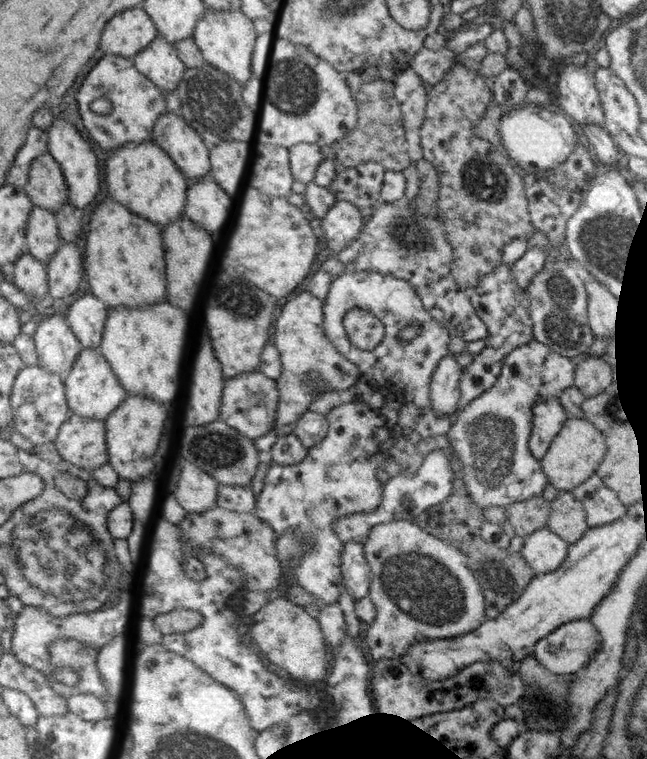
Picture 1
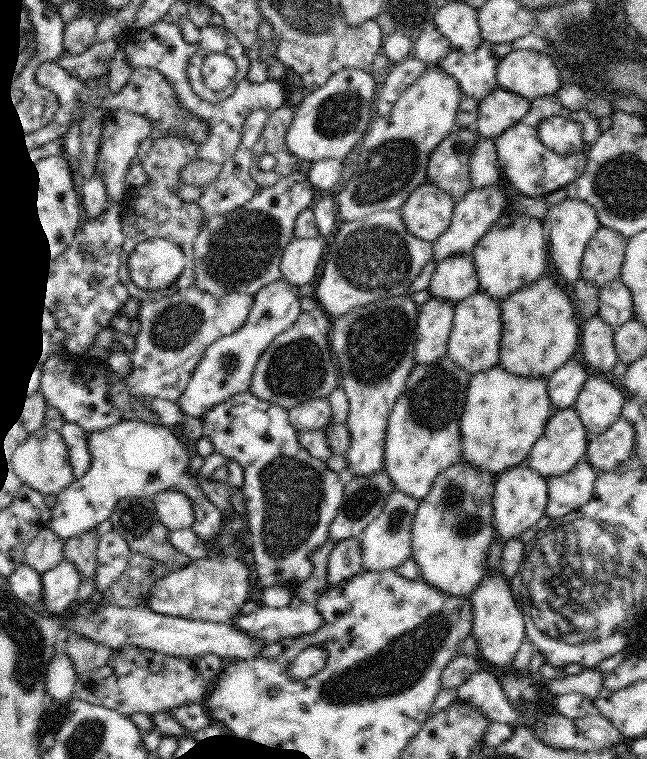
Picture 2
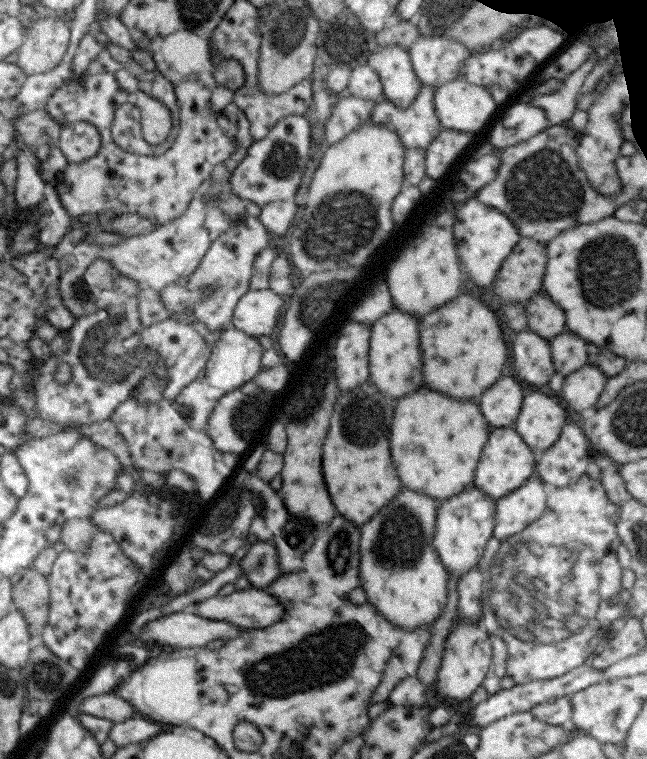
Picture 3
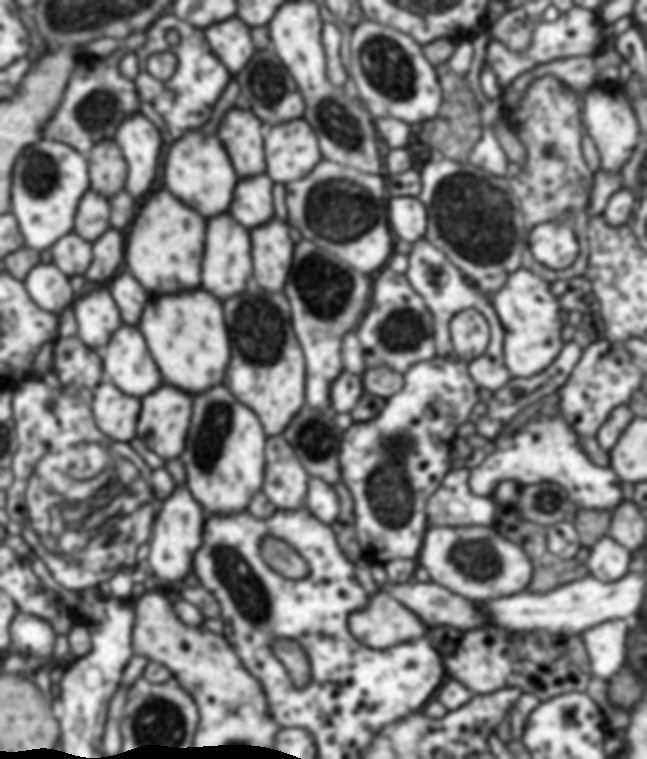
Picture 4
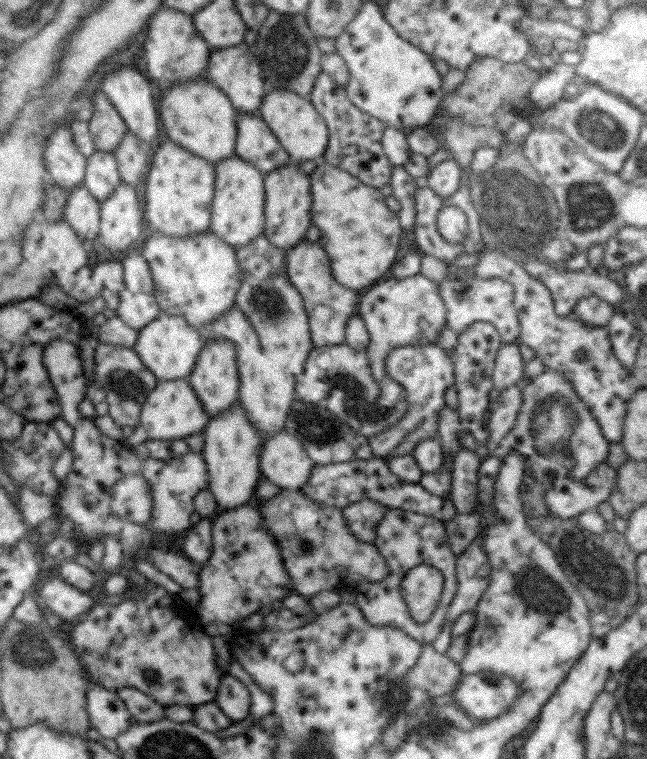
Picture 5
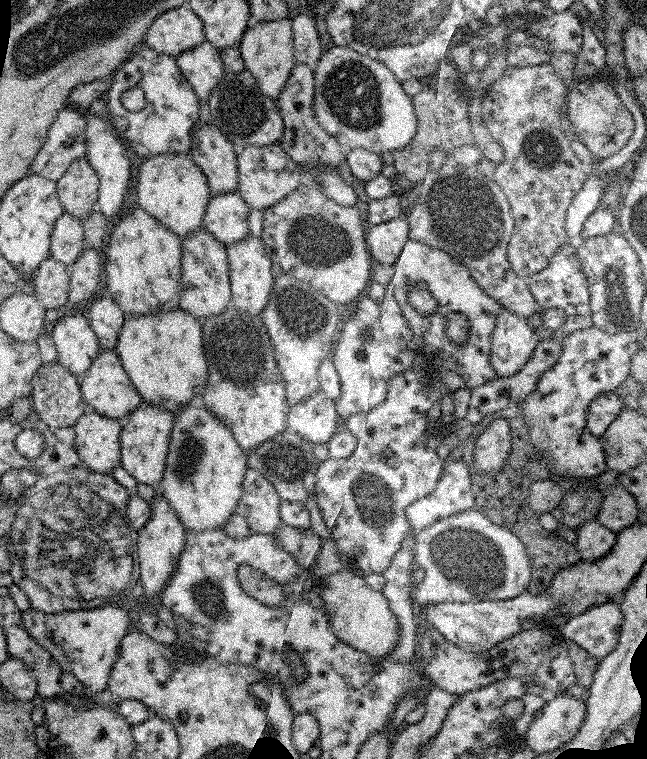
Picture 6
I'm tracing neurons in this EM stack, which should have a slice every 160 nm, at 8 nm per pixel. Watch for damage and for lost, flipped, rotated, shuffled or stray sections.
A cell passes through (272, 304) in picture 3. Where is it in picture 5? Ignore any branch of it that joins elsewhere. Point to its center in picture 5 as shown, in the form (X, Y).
(446, 179)

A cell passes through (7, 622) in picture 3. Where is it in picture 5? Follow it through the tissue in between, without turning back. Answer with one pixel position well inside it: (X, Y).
(646, 526)

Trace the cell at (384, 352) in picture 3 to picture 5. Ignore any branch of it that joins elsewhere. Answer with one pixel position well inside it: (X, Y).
(238, 208)

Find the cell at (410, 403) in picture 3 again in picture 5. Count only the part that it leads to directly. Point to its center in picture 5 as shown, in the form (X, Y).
(197, 277)

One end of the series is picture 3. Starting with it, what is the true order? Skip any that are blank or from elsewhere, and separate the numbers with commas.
3, 2, 4, 6, 1, 5

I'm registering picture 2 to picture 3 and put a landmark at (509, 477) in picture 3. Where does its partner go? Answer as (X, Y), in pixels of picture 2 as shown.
(558, 469)

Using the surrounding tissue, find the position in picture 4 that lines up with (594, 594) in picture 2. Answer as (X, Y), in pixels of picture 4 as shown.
(80, 519)

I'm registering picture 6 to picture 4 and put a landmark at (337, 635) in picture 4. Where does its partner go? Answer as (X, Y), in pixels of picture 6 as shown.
(329, 635)

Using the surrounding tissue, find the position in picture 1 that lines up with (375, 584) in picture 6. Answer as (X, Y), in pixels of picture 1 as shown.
(324, 611)

